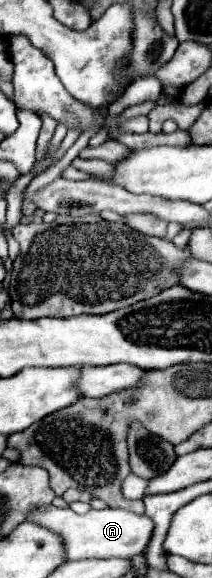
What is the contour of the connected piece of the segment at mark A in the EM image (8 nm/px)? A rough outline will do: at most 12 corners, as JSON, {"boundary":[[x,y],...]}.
{"boundary":[[34,508],[68,560],[132,558],[152,538],[146,514]]}

